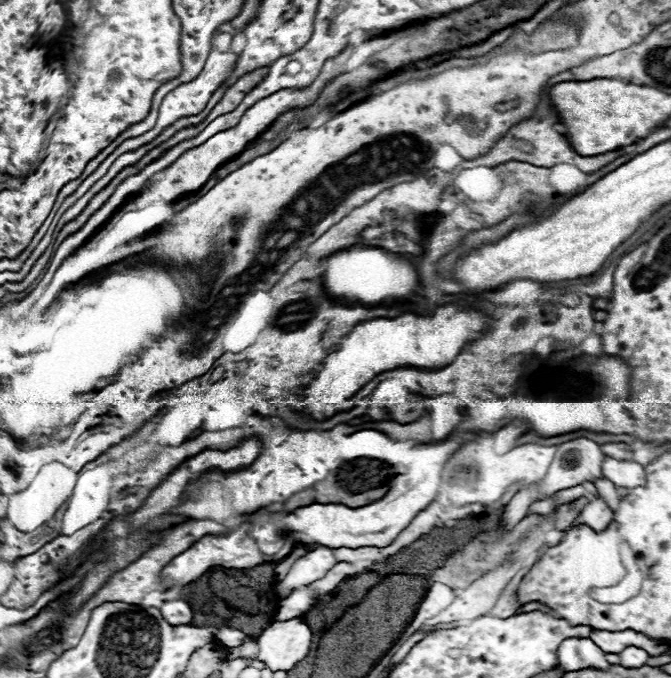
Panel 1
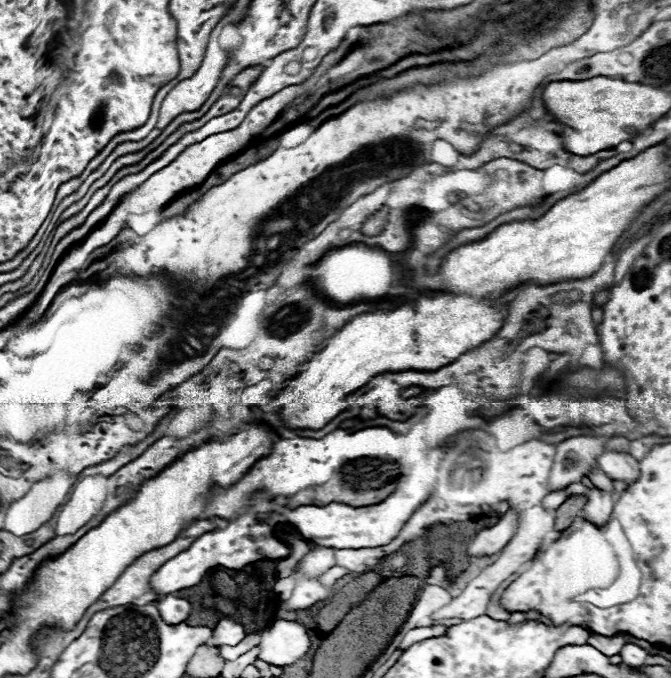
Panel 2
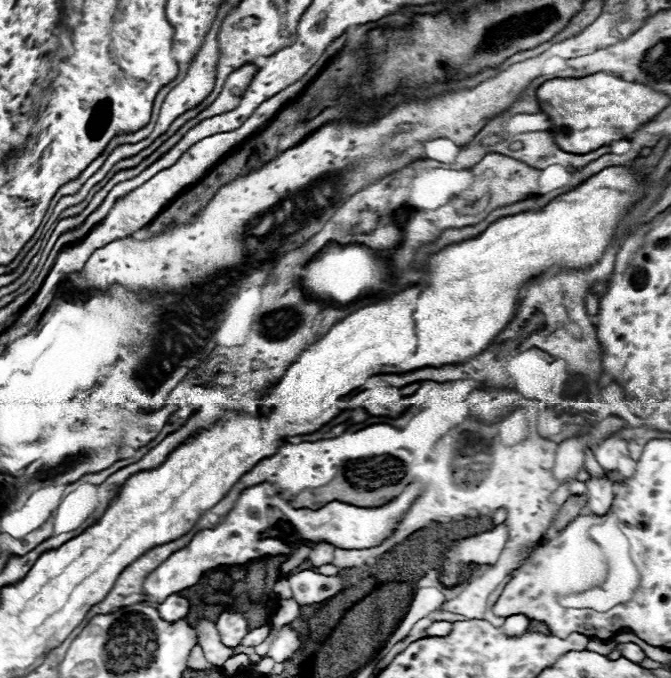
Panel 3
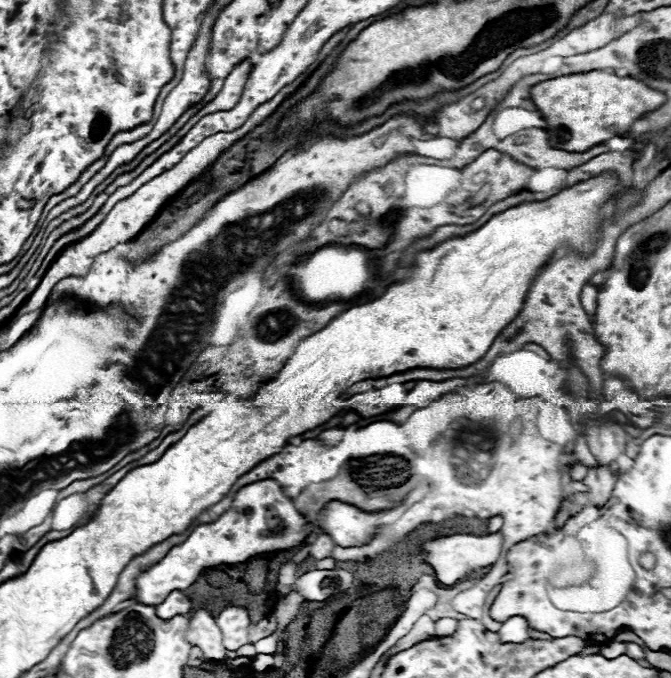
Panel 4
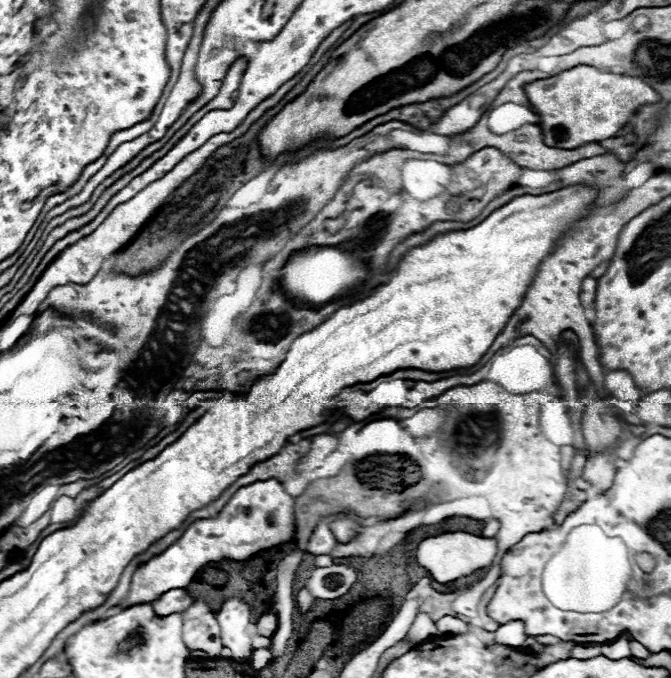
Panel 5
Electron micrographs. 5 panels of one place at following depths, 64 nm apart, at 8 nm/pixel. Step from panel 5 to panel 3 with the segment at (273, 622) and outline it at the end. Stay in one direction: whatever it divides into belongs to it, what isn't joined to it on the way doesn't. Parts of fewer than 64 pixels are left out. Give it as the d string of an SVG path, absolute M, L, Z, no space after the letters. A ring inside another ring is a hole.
M264 624L264 626L260 626L260 628L254 628L254 630L248 634L248 646L260 644L260 642L270 634L270 630L272 630L272 624Z

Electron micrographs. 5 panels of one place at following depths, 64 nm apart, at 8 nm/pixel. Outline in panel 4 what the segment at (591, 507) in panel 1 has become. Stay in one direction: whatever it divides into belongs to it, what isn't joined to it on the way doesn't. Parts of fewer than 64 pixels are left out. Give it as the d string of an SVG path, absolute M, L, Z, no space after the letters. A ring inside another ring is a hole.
M596 466L596 468L588 468L588 474L586 474L586 478L582 482L590 488L588 490L590 504L600 506L610 498L616 476L612 474L610 466Z

